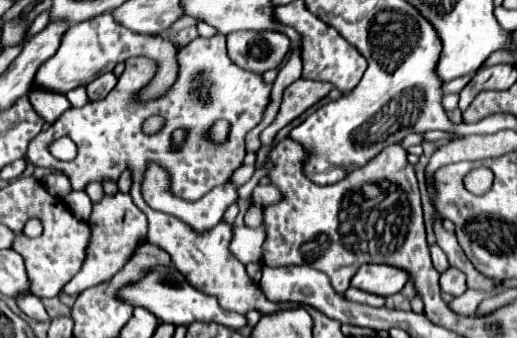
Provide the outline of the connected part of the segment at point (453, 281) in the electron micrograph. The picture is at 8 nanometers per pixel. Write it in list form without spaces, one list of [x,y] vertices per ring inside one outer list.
[[[447,268],[443,274],[441,274],[441,292],[447,292],[451,296],[461,296],[467,286],[465,286],[465,274],[461,274],[457,268]]]

